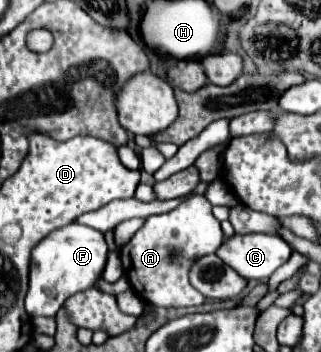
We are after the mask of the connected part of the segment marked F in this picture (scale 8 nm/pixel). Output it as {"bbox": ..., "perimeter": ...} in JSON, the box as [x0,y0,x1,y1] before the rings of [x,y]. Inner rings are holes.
{"bbox":[26,223,108,317],"perimeter":[[[70,223],[54,229],[42,239],[30,255],[30,289],[26,295],[26,311],[32,317],[54,317],[68,297],[96,285],[96,279],[104,271],[108,247],[104,235],[92,227]]]}

